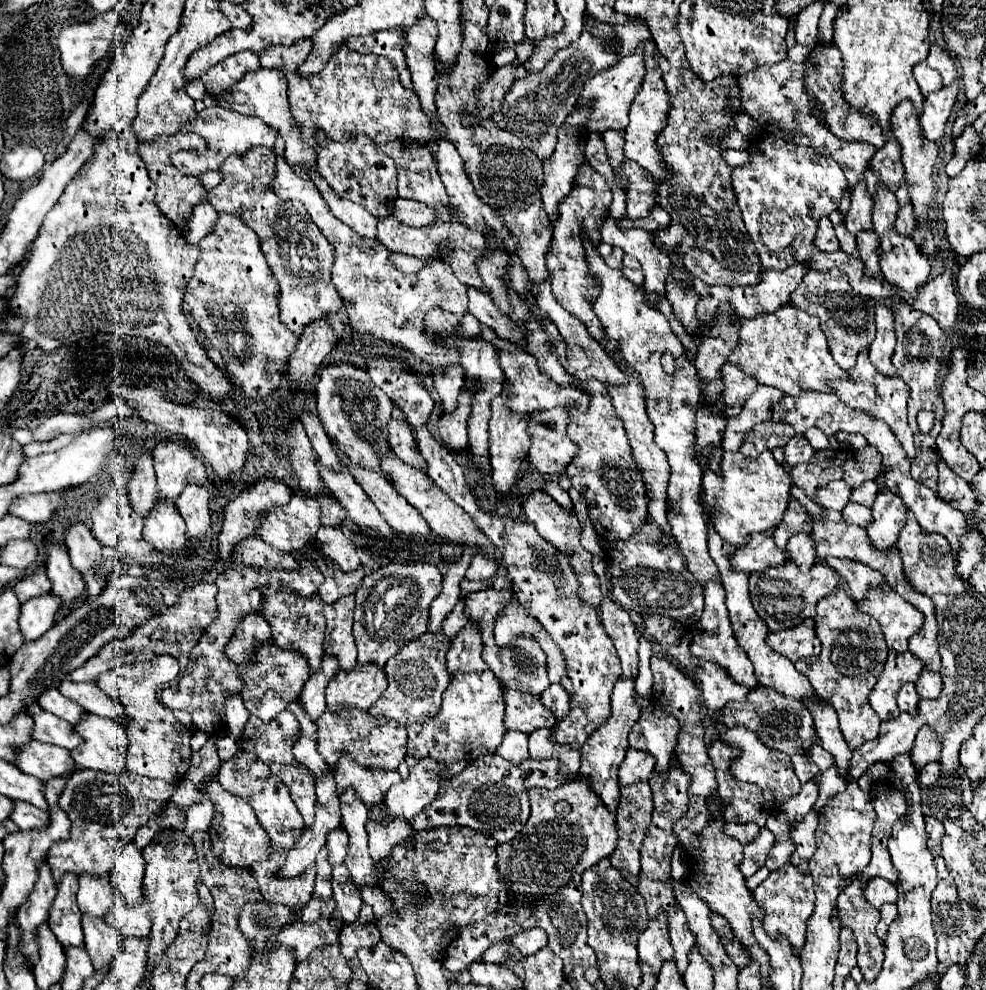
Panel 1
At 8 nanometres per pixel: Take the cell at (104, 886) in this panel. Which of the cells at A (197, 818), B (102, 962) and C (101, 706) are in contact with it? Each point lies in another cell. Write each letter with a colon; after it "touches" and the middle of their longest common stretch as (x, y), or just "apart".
A: apart
B: touches (94, 918)
C: apart

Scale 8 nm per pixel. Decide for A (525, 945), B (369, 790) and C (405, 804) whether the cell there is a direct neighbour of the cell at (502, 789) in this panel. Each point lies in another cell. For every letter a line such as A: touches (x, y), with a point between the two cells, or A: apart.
A: apart
B: apart
C: touches (426, 806)

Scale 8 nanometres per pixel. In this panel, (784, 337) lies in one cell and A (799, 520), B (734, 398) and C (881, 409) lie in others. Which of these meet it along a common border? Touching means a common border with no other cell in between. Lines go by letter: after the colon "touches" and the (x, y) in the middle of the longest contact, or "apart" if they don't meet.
A: apart
B: touches (743, 371)
C: touches (836, 380)

